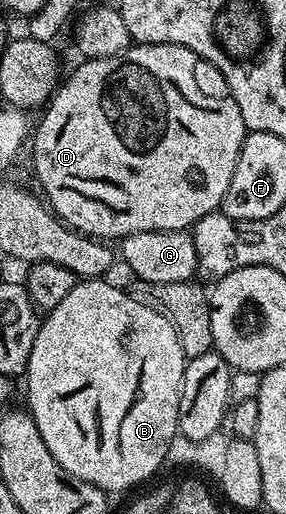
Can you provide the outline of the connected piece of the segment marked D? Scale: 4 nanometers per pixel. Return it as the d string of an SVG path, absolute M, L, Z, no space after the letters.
M136 43L130 44L128 49L124 49L119 55L111 55L110 57L95 57L85 59L80 62L82 65L70 75L69 78L62 80L54 89L52 97L49 98L44 106L45 114L41 117L41 122L36 122L35 128L31 133L31 145L33 141L33 173L37 176L37 181L41 184L40 192L43 194L44 200L47 202L50 209L57 214L60 221L65 222L70 229L76 229L79 233L84 233L86 237L95 237L98 239L120 239L127 235L133 235L139 231L186 231L192 230L193 224L199 219L203 219L203 215L208 213L218 212L221 208L221 200L227 195L227 187L231 187L231 175L235 175L235 163L239 159L239 151L241 144L245 141L247 132L243 123L243 115L239 111L239 107L235 103L235 99L229 93L229 88L225 85L223 75L211 63L207 63L199 55L195 55L195 51L191 51L187 47L179 47L178 45L139 45Z

